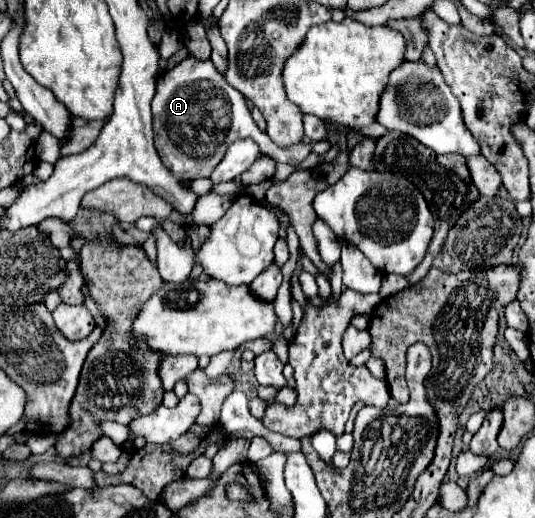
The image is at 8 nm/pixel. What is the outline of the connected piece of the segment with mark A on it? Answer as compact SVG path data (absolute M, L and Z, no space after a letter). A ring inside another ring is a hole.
M188 55L184 61L180 61L174 69L168 73L162 73L156 79L156 95L152 99L152 115L154 115L154 141L156 151L160 153L160 159L164 165L172 171L174 177L184 179L196 179L196 177L210 177L214 167L222 161L226 149L236 141L244 137L252 137L265 154L274 157L279 163L297 166L303 162L311 152L311 148L317 142L327 137L322 121L314 115L303 115L304 133L311 139L310 144L295 144L289 148L280 148L266 133L262 133L248 107L244 95L240 95L232 85L226 83L224 75L218 73L218 69L212 65L210 59L198 59L194 55ZM204 117L210 117L214 123L212 131L206 131L206 127L200 127Z

